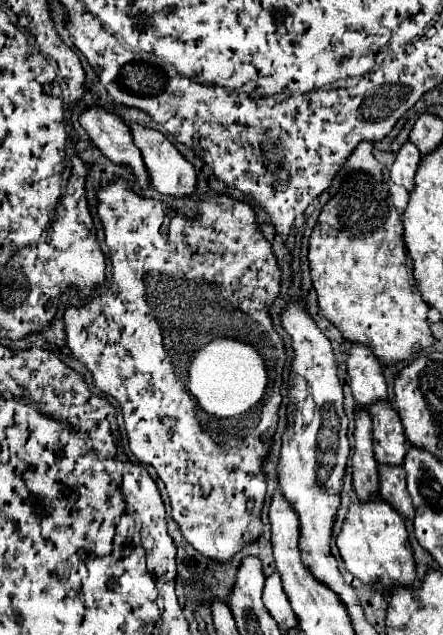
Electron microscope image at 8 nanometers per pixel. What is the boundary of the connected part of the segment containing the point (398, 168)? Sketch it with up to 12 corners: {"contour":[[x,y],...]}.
{"contour":[[405,142],[391,168],[391,182],[413,188],[421,154]]}

